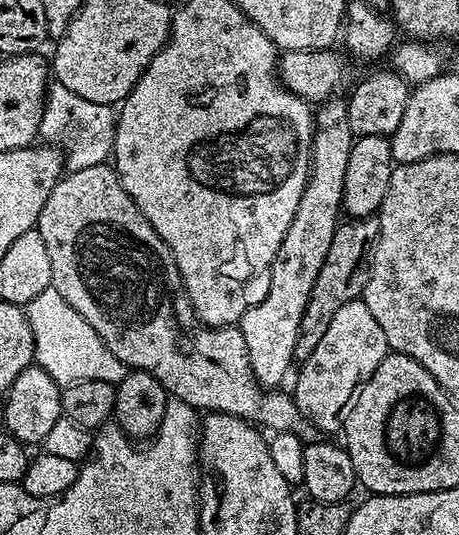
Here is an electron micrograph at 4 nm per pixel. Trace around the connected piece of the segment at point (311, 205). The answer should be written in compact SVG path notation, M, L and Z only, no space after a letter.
M343 99L326 100L315 109L312 163L308 170L306 190L302 190L302 199L290 222L290 230L286 230L286 238L282 238L282 246L272 263L270 290L266 290L266 298L251 304L246 314L242 314L238 325L240 333L246 338L250 370L265 390L279 389L288 367L296 360L302 314L306 314L310 290L314 290L318 270L322 270L322 262L326 262L326 250L330 250L330 242L342 220L344 179L353 141L348 105Z

